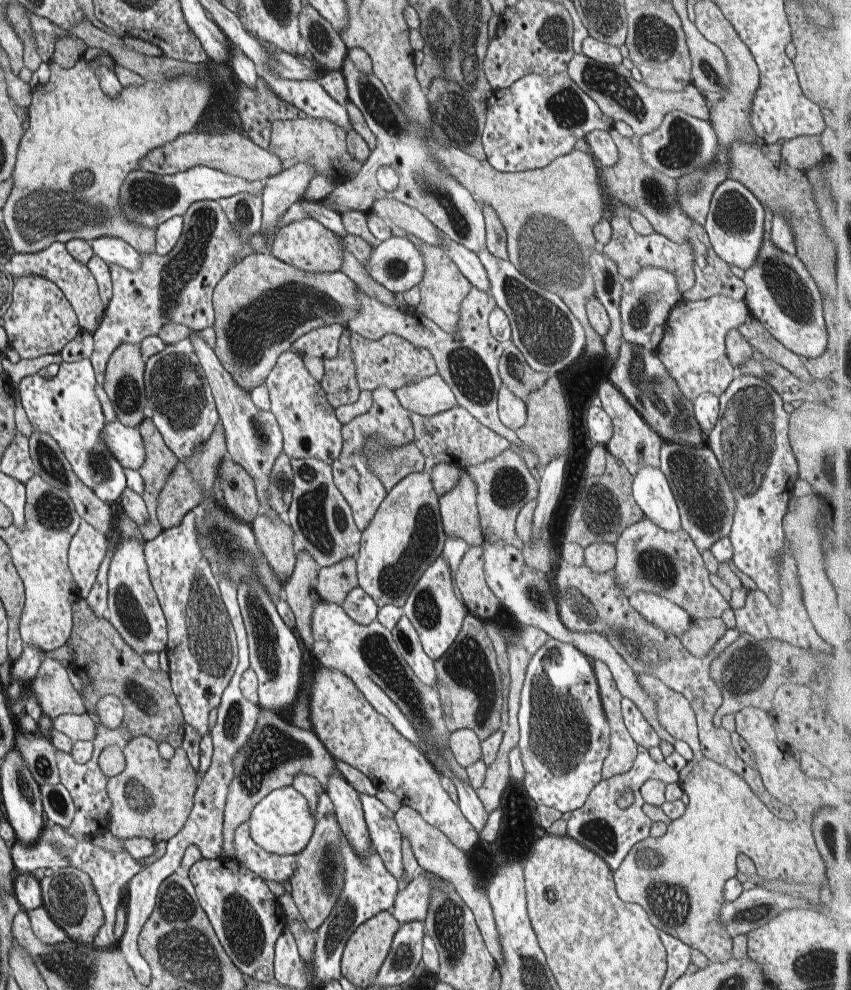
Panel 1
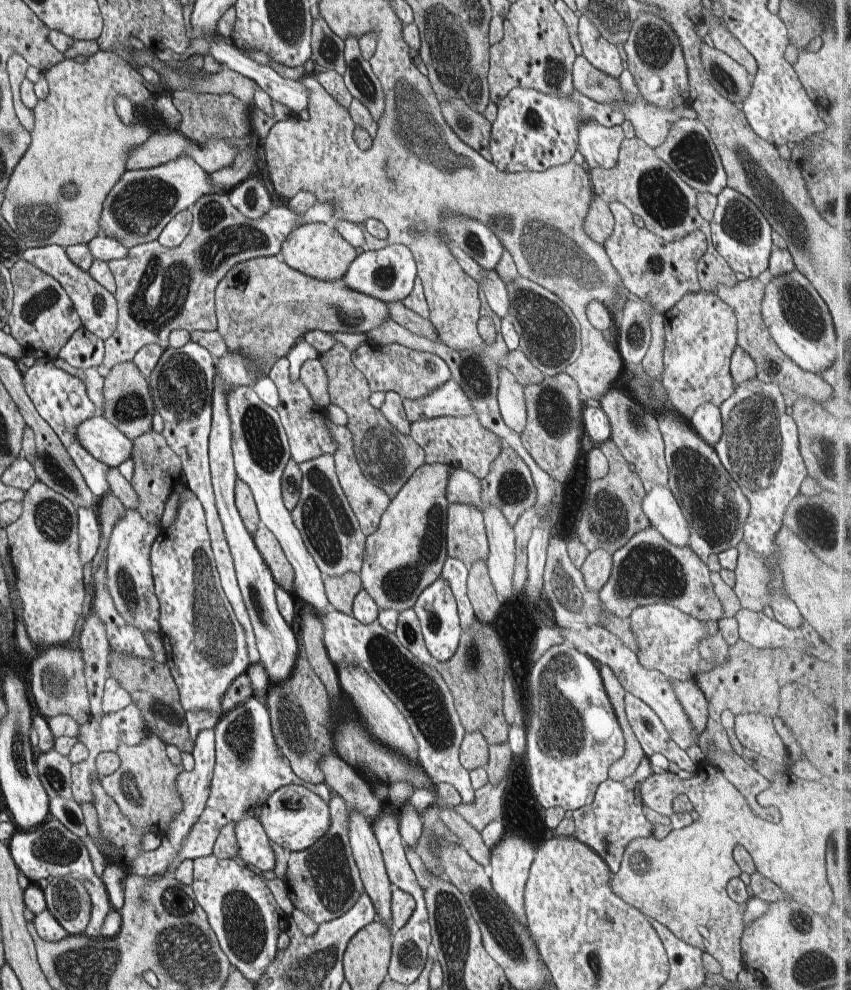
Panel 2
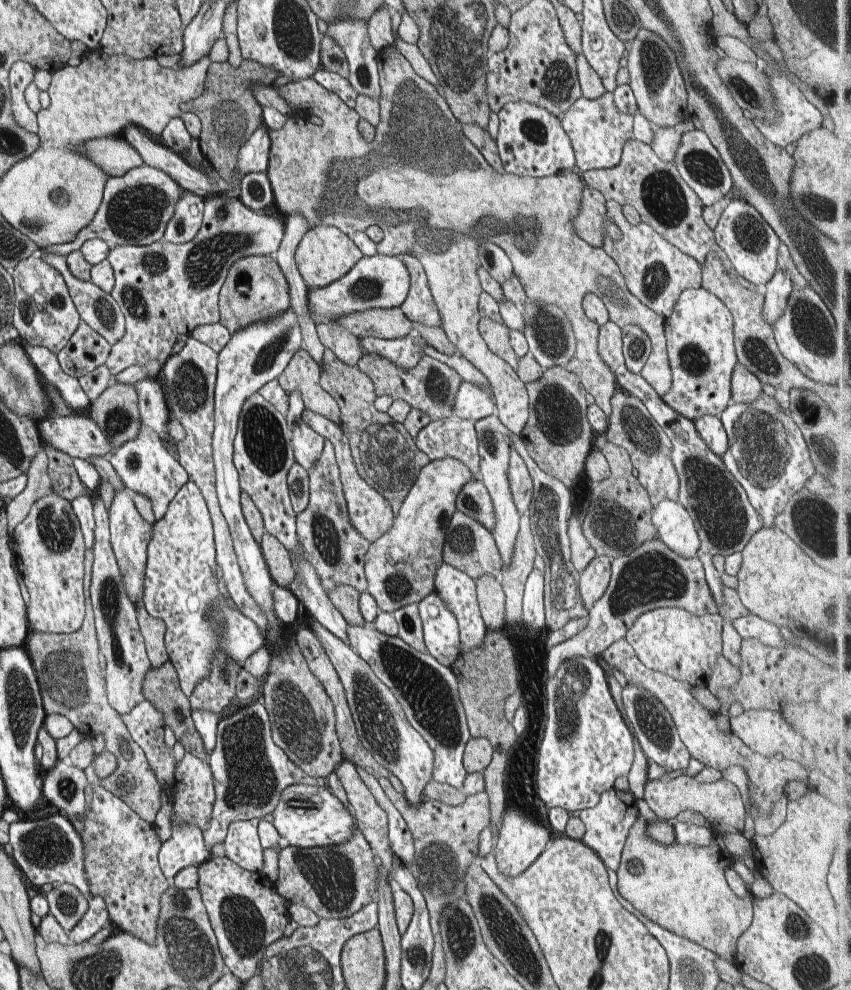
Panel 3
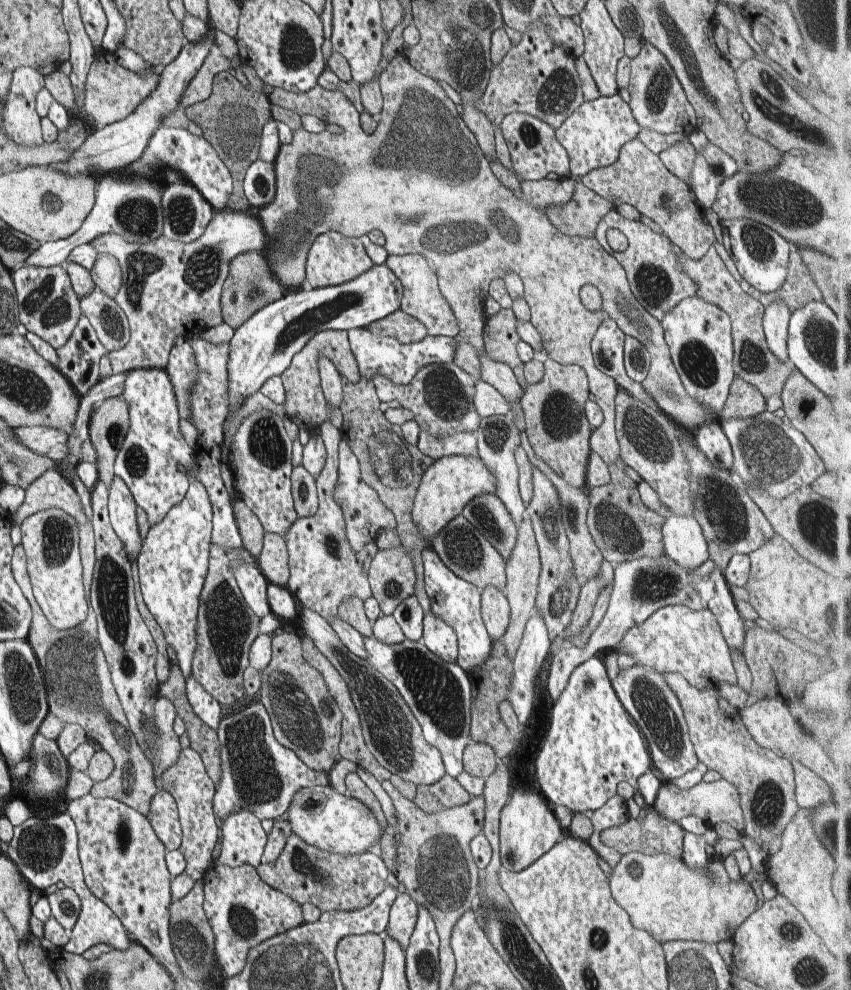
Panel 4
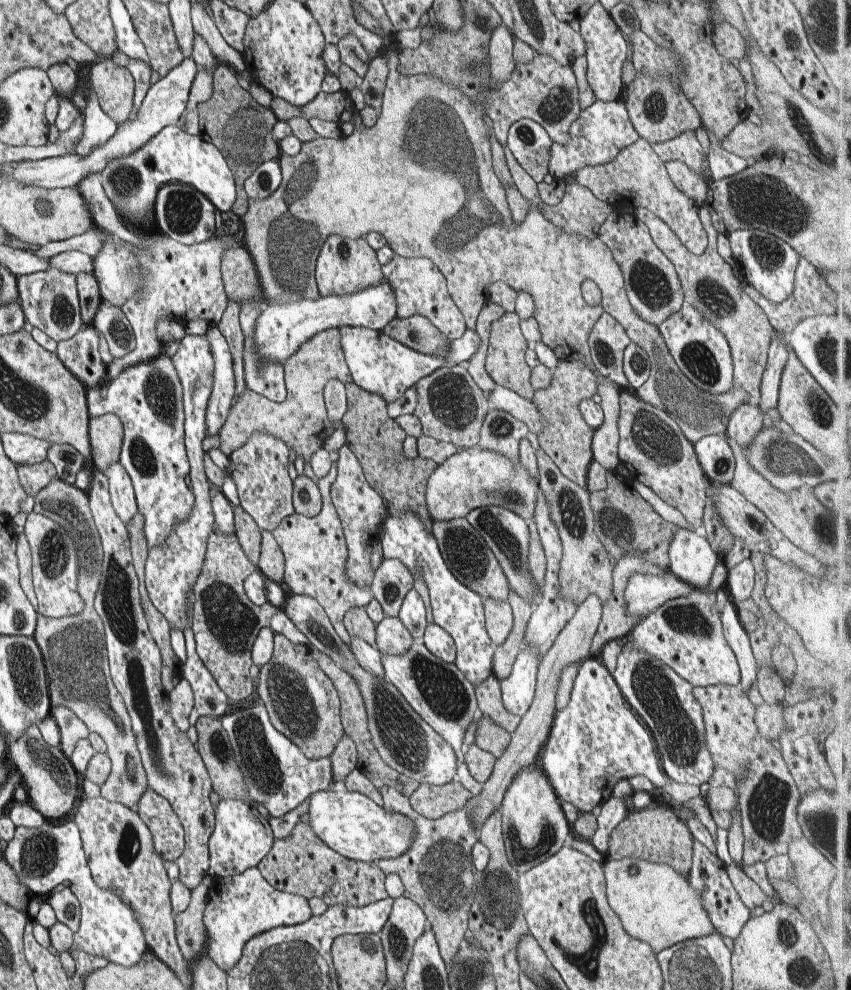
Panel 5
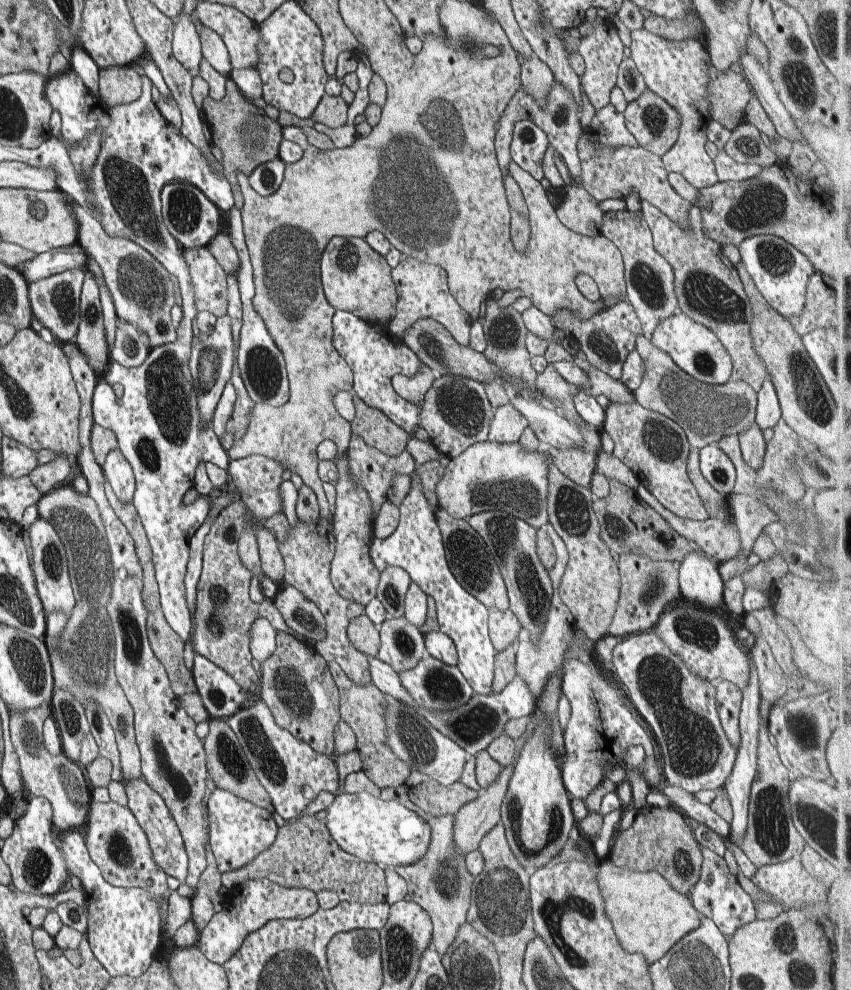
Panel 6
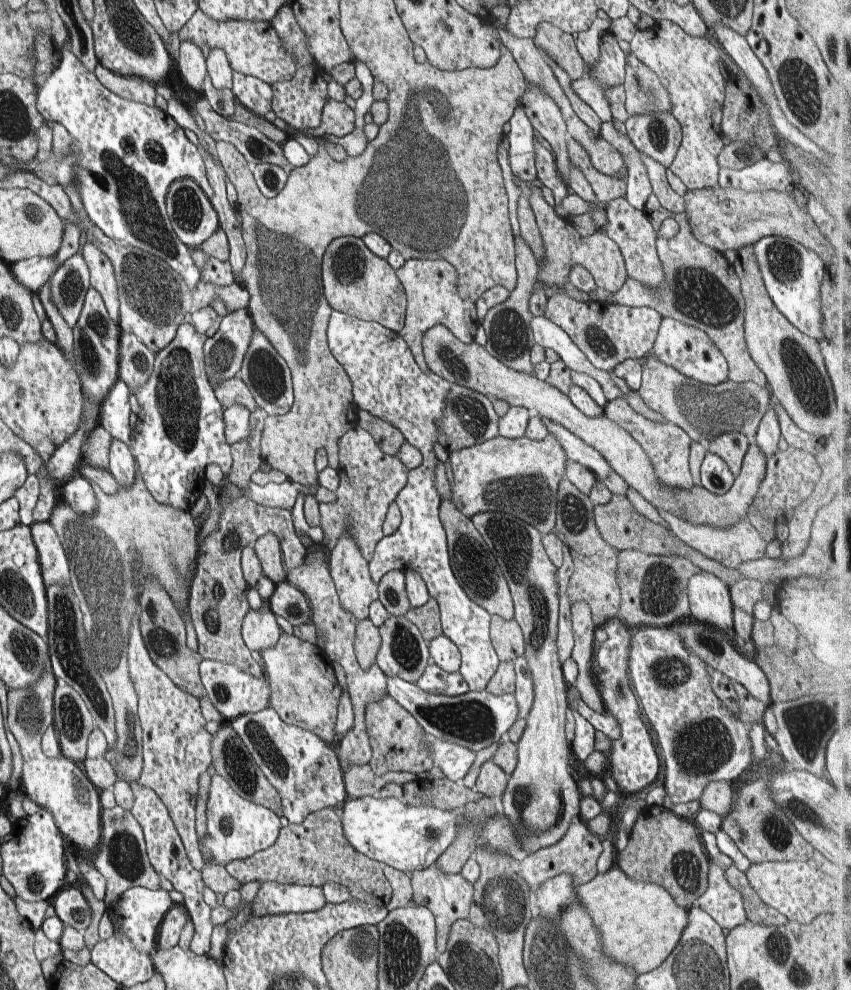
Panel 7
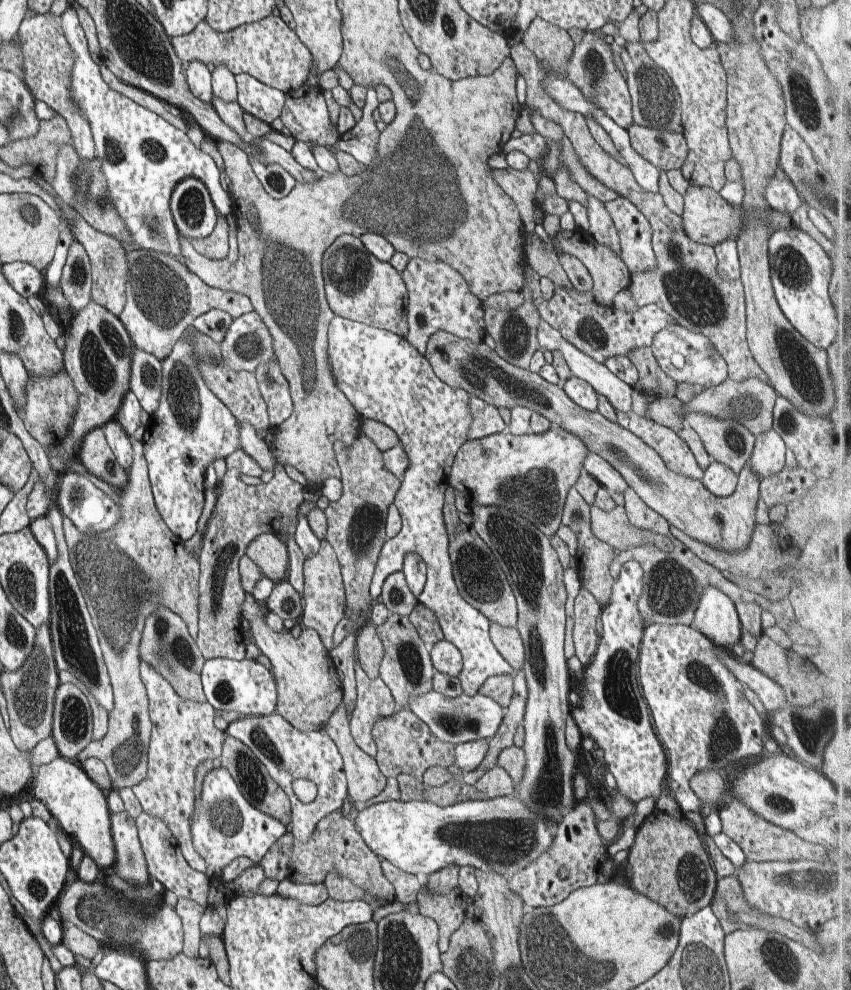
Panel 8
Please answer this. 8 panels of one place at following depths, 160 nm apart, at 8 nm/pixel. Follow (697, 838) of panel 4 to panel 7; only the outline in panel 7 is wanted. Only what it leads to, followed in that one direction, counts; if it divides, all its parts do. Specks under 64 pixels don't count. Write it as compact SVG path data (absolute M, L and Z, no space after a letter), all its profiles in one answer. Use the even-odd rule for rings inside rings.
M709 862L708 890L697 900L699 906L726 930L747 921L742 895L726 880L725 870Z

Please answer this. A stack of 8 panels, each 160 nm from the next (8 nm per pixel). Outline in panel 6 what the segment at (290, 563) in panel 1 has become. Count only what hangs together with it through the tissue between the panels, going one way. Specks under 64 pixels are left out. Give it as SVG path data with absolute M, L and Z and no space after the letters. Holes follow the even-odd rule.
M264 527L256 530L257 545L262 574L274 582L282 582L285 575L285 562L280 554L279 542L275 534Z

